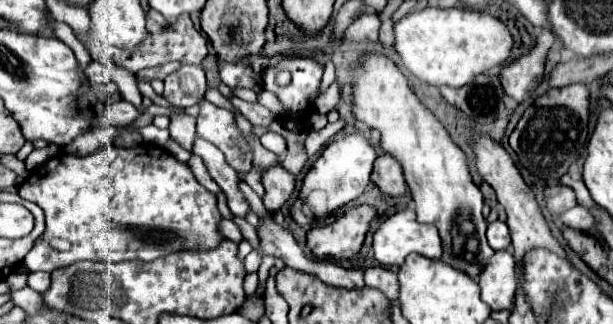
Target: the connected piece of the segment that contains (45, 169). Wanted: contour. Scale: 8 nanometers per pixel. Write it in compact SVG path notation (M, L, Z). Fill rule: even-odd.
M145 142L133 148L105 146L87 156L59 154L29 172L23 182L21 196L35 202L47 218L43 236L35 242L23 260L29 272L53 272L81 260L151 262L179 250L205 252L227 240L219 230L221 214L217 208L217 196L197 182L187 164L181 164L165 148Z

